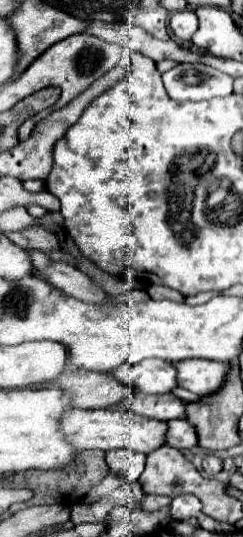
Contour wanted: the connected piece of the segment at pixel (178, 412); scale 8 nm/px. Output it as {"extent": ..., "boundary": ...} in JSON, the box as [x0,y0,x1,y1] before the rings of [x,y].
{"extent":[127,392,187,422],"boundary":[[[137,392],[133,398],[127,400],[127,406],[133,412],[143,414],[143,417],[167,422],[167,420],[185,418],[187,402],[179,400],[175,394],[143,394],[143,392]]]}

